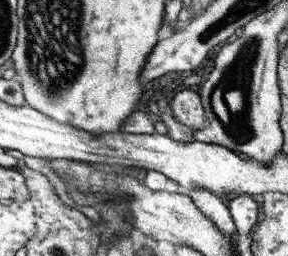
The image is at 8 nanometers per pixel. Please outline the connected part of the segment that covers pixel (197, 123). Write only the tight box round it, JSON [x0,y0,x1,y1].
[171,89,206,132]

